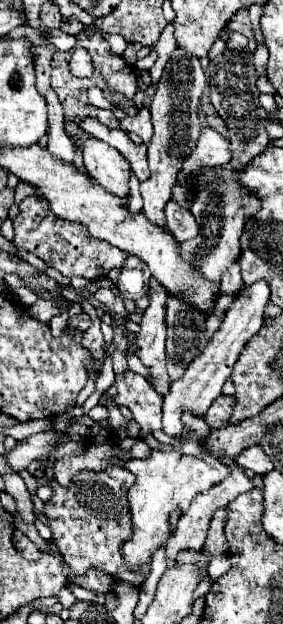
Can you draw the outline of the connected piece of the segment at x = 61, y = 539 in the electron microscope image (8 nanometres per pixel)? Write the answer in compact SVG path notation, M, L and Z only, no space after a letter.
M112 465L102 473L78 473L70 489L62 489L62 485L52 481L52 497L44 503L42 513L52 529L52 541L74 575L84 575L94 567L108 571L112 577L116 577L116 581L128 581L134 587L142 587L146 581L150 567L146 567L142 577L138 577L138 573L130 573L120 551L122 541L130 537L130 505L126 505L126 491L132 483L134 475L128 469Z

